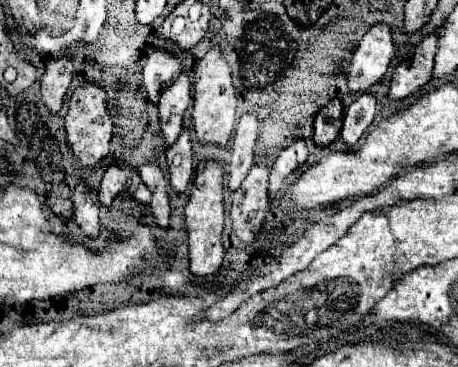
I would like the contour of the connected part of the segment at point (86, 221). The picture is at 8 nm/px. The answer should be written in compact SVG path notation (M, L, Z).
M80 184L74 190L72 202L74 202L74 220L80 226L80 230L88 238L98 238L98 234L100 234L100 220L98 220L100 202L98 202L98 194L96 192L88 192Z

